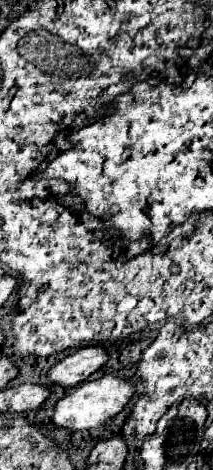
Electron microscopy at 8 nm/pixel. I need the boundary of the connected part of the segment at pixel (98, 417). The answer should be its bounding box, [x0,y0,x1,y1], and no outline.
[52,374,136,430]

